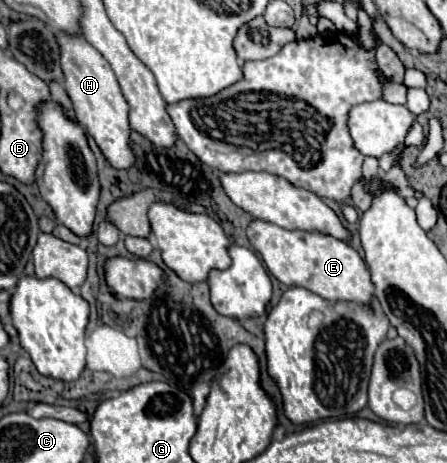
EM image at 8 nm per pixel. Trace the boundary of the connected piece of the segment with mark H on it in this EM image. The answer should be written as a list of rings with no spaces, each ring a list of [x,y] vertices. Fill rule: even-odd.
[[[57,33],[57,43],[61,47],[61,67],[65,73],[65,91],[73,101],[77,121],[87,129],[95,139],[105,159],[113,169],[131,169],[133,167],[133,147],[129,145],[129,105],[121,93],[119,81],[111,71],[109,63],[93,49],[83,37]]]

